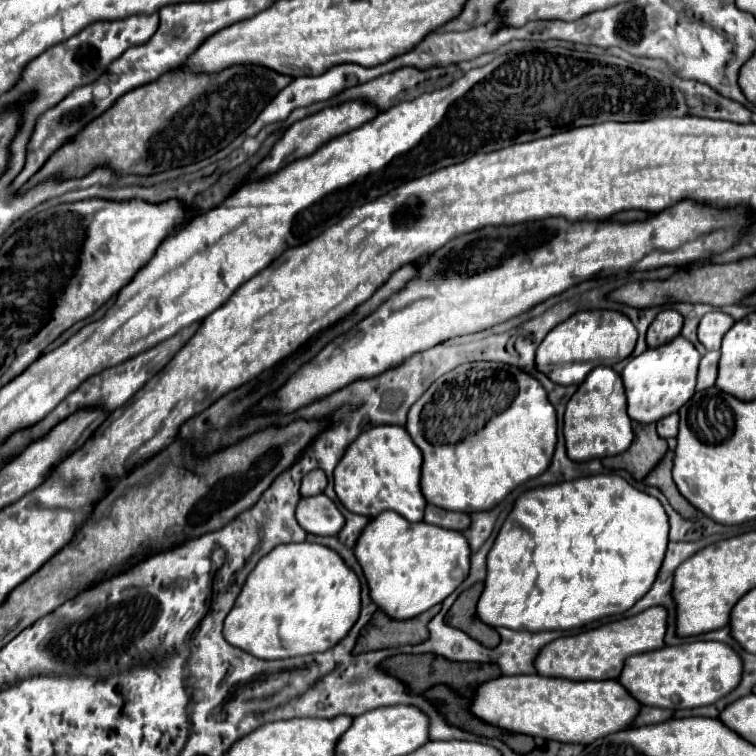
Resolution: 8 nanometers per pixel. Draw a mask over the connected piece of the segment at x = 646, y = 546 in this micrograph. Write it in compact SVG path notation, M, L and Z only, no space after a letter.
M590 475L590 477L580 477L568 483L556 483L556 485L546 485L546 487L538 487L538 489L530 489L526 493L522 493L516 503L514 509L510 511L508 519L504 521L492 551L488 553L488 577L486 577L486 587L480 595L478 601L478 617L480 621L488 623L490 627L508 627L514 631L566 631L566 629L574 629L574 627L584 627L590 621L596 621L600 617L608 617L608 615L618 615L628 611L632 605L636 605L636 601L640 601L652 587L652 583L656 581L656 575L662 567L664 555L666 555L666 547L668 547L668 515L662 507L662 503L644 493L638 491L636 487L632 487L628 481L624 481L618 475Z

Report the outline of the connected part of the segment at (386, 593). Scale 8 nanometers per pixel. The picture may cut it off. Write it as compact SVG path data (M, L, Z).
M386 511L368 523L354 553L370 585L372 601L392 619L412 619L442 603L470 573L470 545L460 531L430 523L410 523Z

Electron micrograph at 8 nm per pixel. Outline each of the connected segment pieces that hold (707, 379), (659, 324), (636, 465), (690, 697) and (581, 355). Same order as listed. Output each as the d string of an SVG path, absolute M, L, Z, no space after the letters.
M708 351L702 361L700 361L700 369L698 369L698 385L696 389L708 389L714 385L716 381L716 373L718 373L718 359L720 359L720 351Z
M664 309L656 315L656 319L652 321L652 325L648 327L646 333L646 343L648 347L656 347L656 345L664 345L668 341L672 341L674 337L680 335L682 329L682 315L674 309Z
M632 421L634 427L634 441L628 451L616 457L604 457L602 463L608 469L626 469L632 473L636 481L642 481L650 469L662 459L662 451L658 451L658 435L654 425L642 425Z
M696 641L686 645L662 647L660 651L650 651L628 659L620 683L642 703L662 709L692 709L712 705L730 691L734 691L742 681L744 663L742 657L726 643L720 641Z
M596 309L576 313L568 321L556 325L544 337L536 351L536 369L540 369L556 385L580 385L586 379L588 371L600 365L600 361L606 365L614 365L626 359L634 351L636 339L636 327L620 311Z

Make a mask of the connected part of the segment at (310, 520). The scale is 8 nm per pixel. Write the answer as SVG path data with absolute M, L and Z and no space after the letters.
M324 493L302 497L296 509L296 519L304 531L314 535L338 535L346 523L342 511Z

